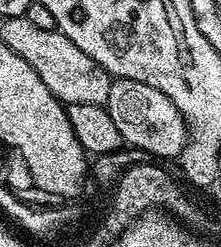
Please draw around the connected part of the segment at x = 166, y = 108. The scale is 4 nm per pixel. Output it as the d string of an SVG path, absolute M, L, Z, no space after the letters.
M114 78L108 87L104 105L119 130L122 142L130 148L150 153L155 159L178 158L186 143L186 127L181 113L158 89L127 78Z

